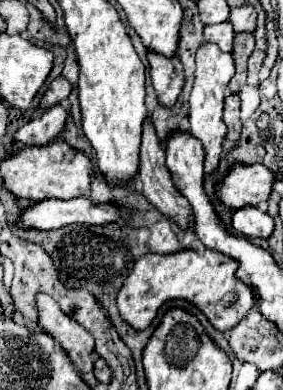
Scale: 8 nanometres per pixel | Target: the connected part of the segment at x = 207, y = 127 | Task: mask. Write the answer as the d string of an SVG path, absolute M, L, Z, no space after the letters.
M203 43L197 49L195 55L195 81L191 89L191 107L189 107L189 121L191 121L191 133L201 139L205 147L205 173L213 173L217 169L219 157L221 157L221 141L225 137L225 123L223 123L223 97L229 79L235 73L233 57L231 53L219 51L215 43Z

